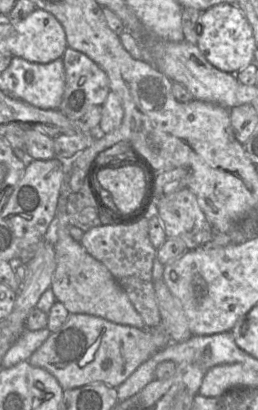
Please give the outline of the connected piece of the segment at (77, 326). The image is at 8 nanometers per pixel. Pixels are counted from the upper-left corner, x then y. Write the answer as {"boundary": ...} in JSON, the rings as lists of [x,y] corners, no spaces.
{"boundary":[[[69,314],[66,322],[50,334],[28,362],[51,373],[64,391],[91,383],[118,387],[157,352],[148,329],[117,324],[90,314]]]}

